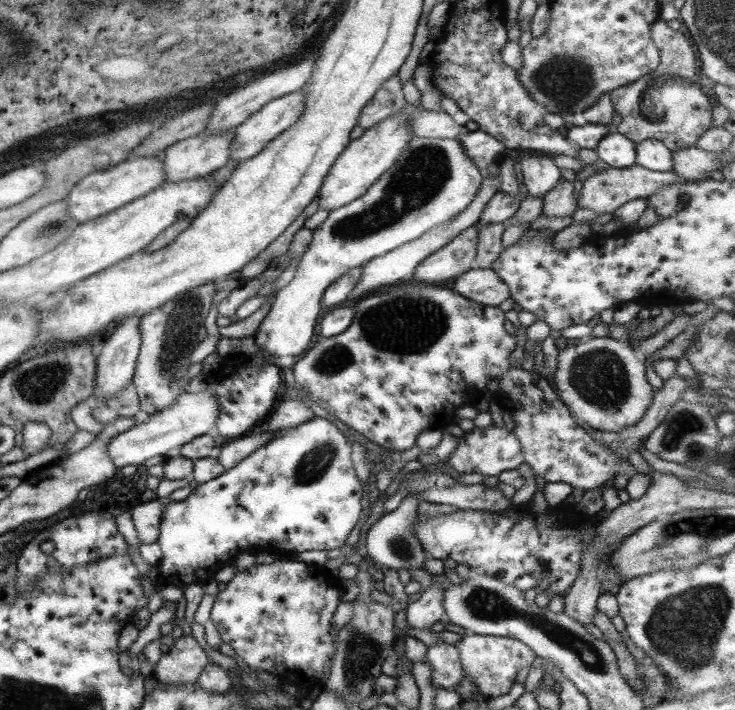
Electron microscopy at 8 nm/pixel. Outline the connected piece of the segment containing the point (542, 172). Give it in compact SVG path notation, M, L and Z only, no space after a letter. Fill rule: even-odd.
M533 154L516 159L529 197L541 197L559 180L559 169L552 159Z

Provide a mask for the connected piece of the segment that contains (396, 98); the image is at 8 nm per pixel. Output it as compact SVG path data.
M397 75L390 76L382 82L367 104L359 111L356 125L365 130L389 115L400 111L407 104L402 95L402 85Z

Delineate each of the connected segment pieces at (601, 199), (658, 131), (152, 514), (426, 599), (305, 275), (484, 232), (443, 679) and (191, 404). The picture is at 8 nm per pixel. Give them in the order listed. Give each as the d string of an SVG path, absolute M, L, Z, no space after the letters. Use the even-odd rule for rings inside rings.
M637 164L629 168L607 168L593 173L582 182L580 194L576 197L576 208L587 208L595 214L609 214L621 204L635 199L644 199L648 194L659 190L659 188L673 183L683 183L685 180L675 176L671 171L650 171Z
M664 20L651 23L650 37L659 51L659 62L655 69L631 84L613 89L610 103L621 121L617 133L635 144L653 139L662 142L672 153L682 148L695 146L697 139L712 126L712 107L707 96L697 86L695 54L687 38L679 30L667 27Z
M156 498L154 501L135 505L128 510L140 544L151 544L157 540L163 502L163 499Z
M444 574L434 575L432 585L420 591L420 597L414 602L407 602L405 620L408 628L415 630L430 630L430 626L438 620L444 619L442 607L444 588L446 588Z
M412 137L396 158L396 162L371 184L364 195L358 196L345 206L329 211L325 221L312 230L312 240L300 256L293 278L289 284L277 291L269 313L263 317L253 335L259 350L277 358L285 355L297 358L304 354L313 336L317 314L321 310L321 296L337 277L363 266L377 256L383 256L403 244L412 242L432 227L453 219L453 216L458 215L472 201L482 178L483 174L464 155L456 139Z
M481 224L475 225L477 232L476 256L473 268L487 270L497 260L502 250L501 236L505 230L504 224Z
M439 640L426 648L425 655L432 671L431 680L444 689L455 690L462 675L456 646Z
M210 388L197 394L180 393L172 405L150 414L146 422L134 424L125 432L111 438L107 443L107 456L119 470L128 464L129 466L142 464L146 458L174 453L181 445L187 444L196 436L210 434L217 420L218 409L210 393Z

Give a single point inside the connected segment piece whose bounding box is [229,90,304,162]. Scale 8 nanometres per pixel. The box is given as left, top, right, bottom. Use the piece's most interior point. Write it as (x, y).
(276, 116)

